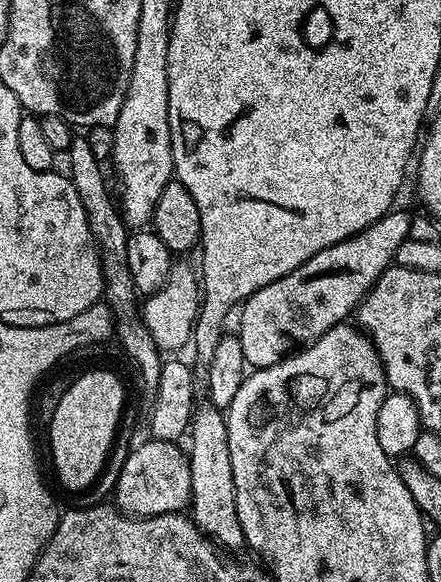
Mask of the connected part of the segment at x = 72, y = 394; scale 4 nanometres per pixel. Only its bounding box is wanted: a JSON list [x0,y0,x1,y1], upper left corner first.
[49,370,126,492]

